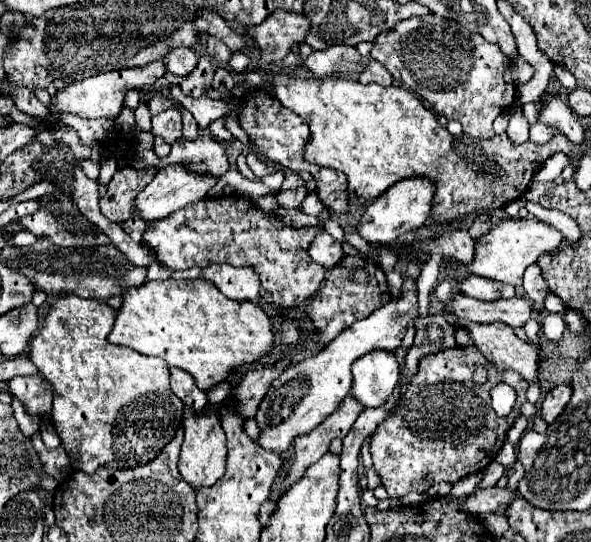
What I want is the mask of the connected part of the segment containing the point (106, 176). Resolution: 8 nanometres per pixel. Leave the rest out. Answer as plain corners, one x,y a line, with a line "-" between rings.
105,161
103,165
101,165
101,175
99,175
99,179
97,179
97,183
103,183
103,185
107,185
109,181
111,181
111,177
115,175
115,161

